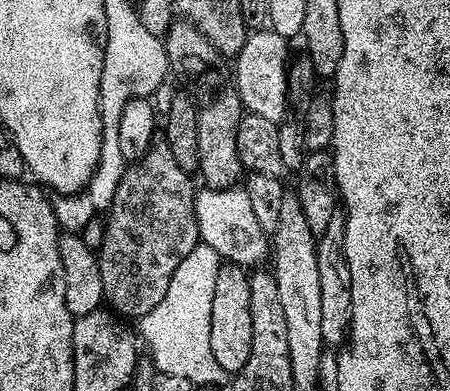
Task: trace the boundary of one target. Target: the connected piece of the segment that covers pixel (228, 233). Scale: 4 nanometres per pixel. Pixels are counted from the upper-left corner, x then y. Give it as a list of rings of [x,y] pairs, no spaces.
[[[247,189],[231,190],[196,190],[196,219],[201,243],[209,245],[224,262],[232,262],[235,266],[256,268],[260,262],[269,257],[270,236],[258,224],[254,211],[250,208],[250,196]]]

